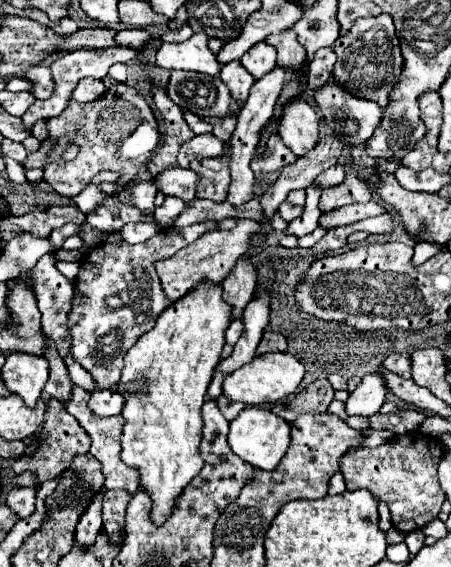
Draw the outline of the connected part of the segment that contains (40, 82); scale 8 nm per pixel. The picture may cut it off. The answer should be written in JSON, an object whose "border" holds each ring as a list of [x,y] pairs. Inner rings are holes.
{"border":[[[42,66],[40,68],[30,68],[24,78],[32,80],[34,82],[34,88],[32,88],[32,94],[40,100],[48,100],[52,94],[54,94],[54,78],[52,78],[52,72],[48,66]]]}

